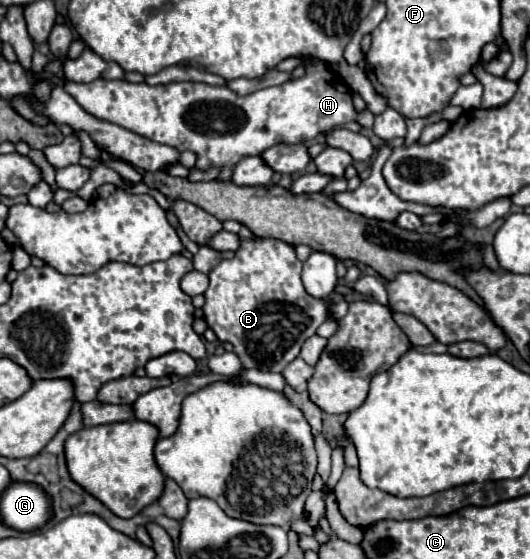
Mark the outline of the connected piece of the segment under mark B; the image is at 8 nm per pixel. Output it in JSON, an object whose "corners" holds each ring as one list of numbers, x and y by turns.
{"corners":[[249,228,239,230,239,248,229,260,221,260,209,272,209,288,205,290,205,320,219,340,229,340,245,370,257,368,263,372,283,372,283,368,299,356,307,338,327,320,329,298,313,298,301,282,301,260,295,256,295,246,275,238,257,238]]}

